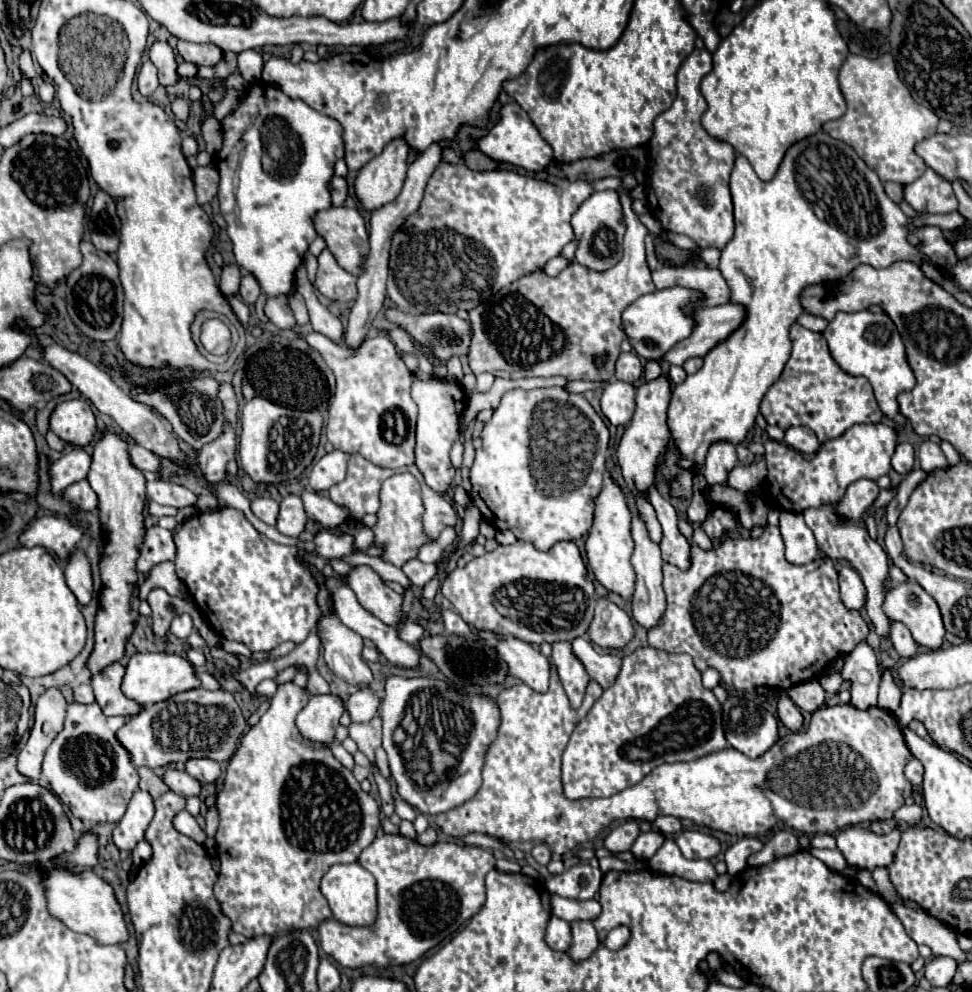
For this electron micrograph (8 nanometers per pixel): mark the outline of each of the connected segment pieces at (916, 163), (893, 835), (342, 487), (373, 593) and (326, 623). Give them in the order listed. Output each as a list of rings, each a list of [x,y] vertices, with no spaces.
[[[851,54],[839,72],[839,84],[847,100],[847,112],[841,118],[823,124],[823,130],[835,140],[843,140],[845,144],[849,144],[861,156],[861,160],[881,178],[881,182],[891,180],[899,184],[911,184],[913,180],[917,180],[917,176],[921,176],[927,170],[927,164],[915,154],[915,144],[937,134],[937,116],[933,110],[917,104],[911,98],[911,92],[897,76],[893,58],[885,54],[885,56],[879,56],[877,60],[869,60],[869,58]]]
[[[849,826],[839,830],[837,848],[845,856],[849,868],[875,870],[879,866],[889,866],[893,862],[893,854],[899,846],[899,834],[899,826],[895,826],[885,836],[879,836],[869,828]]]
[[[363,456],[349,458],[347,478],[329,490],[329,498],[351,510],[353,520],[361,520],[363,514],[375,514],[379,508],[379,488],[385,478],[397,474],[399,470],[389,470],[371,464]]]
[[[353,566],[345,574],[345,580],[365,610],[369,610],[381,622],[399,628],[403,598],[389,588],[371,566]]]
[[[319,588],[317,592],[317,606],[321,608],[321,616],[319,616],[319,622],[317,622],[317,634],[321,638],[321,644],[323,644],[323,656],[325,656],[325,662],[327,666],[335,672],[335,676],[339,676],[341,680],[349,682],[349,684],[357,684],[357,686],[365,686],[365,684],[371,684],[373,680],[373,674],[369,670],[369,666],[365,664],[365,660],[361,658],[361,650],[363,650],[363,638],[349,630],[347,626],[341,624],[341,620],[337,618],[337,614],[329,608],[329,594],[325,588]]]

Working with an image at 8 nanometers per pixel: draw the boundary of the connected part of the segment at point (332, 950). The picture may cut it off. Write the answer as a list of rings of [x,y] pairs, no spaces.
[[[383,834],[361,852],[359,864],[377,880],[379,912],[373,926],[353,928],[337,920],[325,920],[317,928],[321,948],[343,968],[409,964],[441,940],[455,936],[483,908],[485,876],[495,868],[495,858],[489,850],[467,844],[437,842],[425,848],[399,834]]]

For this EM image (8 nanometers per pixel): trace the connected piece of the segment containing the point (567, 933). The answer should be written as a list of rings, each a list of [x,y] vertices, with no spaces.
[[[551,916],[549,924],[547,924],[547,936],[545,936],[547,944],[553,948],[553,950],[559,950],[559,952],[567,952],[569,950],[569,944],[571,944],[571,928],[569,928],[569,922],[557,918],[557,916]]]

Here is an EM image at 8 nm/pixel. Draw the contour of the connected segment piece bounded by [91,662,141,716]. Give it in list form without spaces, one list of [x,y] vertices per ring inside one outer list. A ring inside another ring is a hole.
[[[113,662],[105,666],[101,672],[91,676],[91,686],[95,692],[95,700],[103,708],[107,716],[127,716],[127,714],[139,714],[141,706],[121,692],[121,678],[125,670],[119,662]]]

